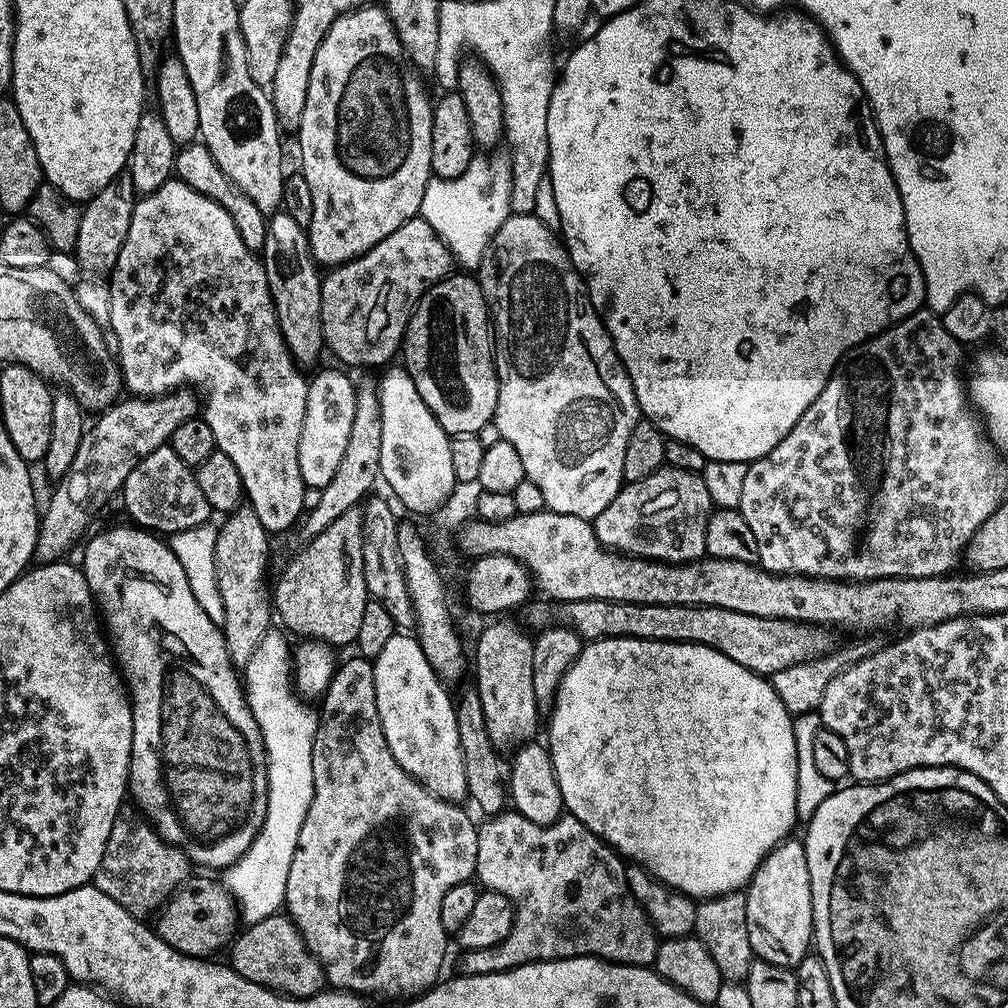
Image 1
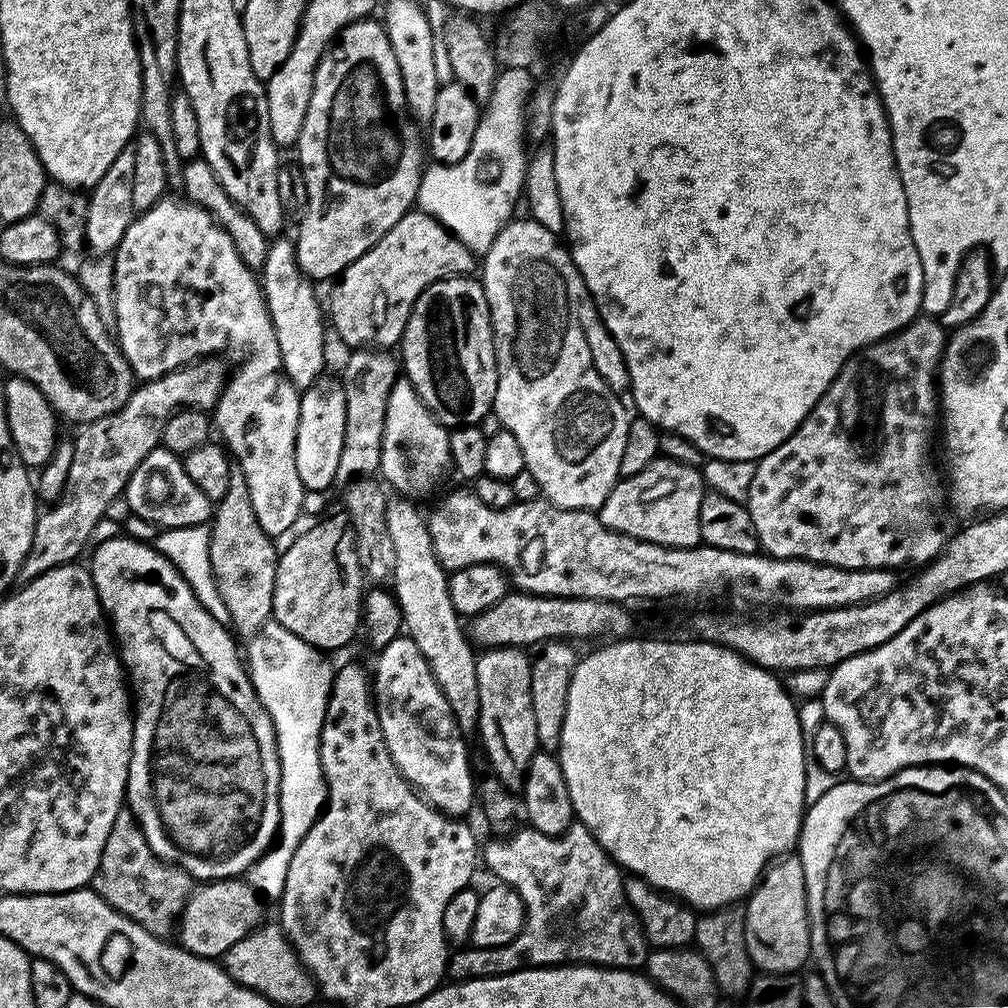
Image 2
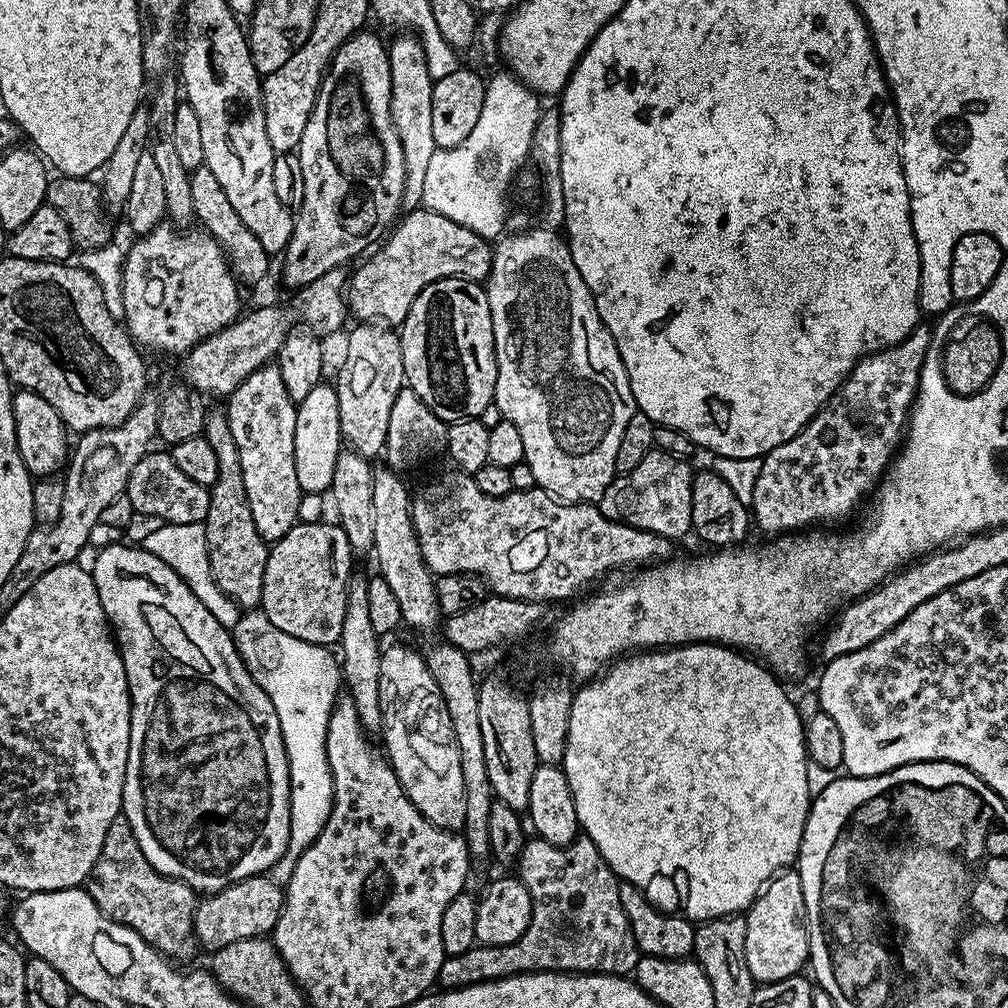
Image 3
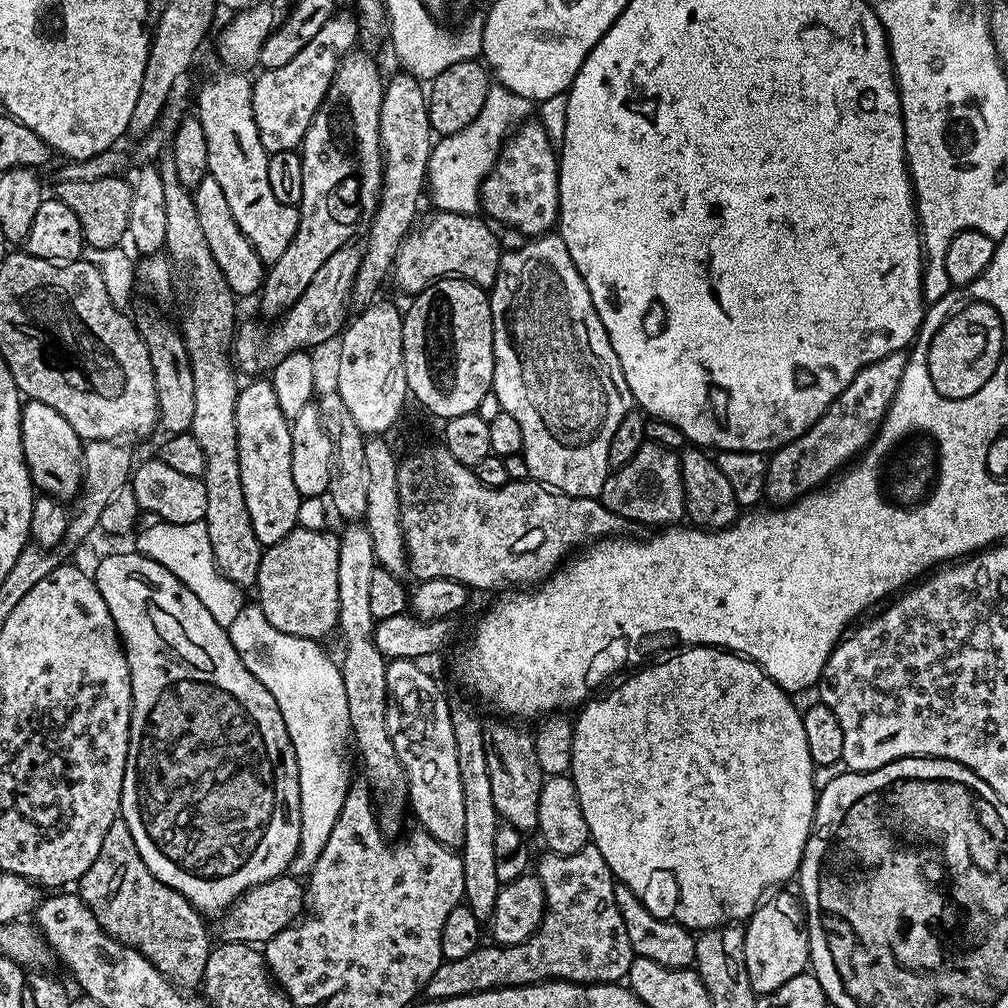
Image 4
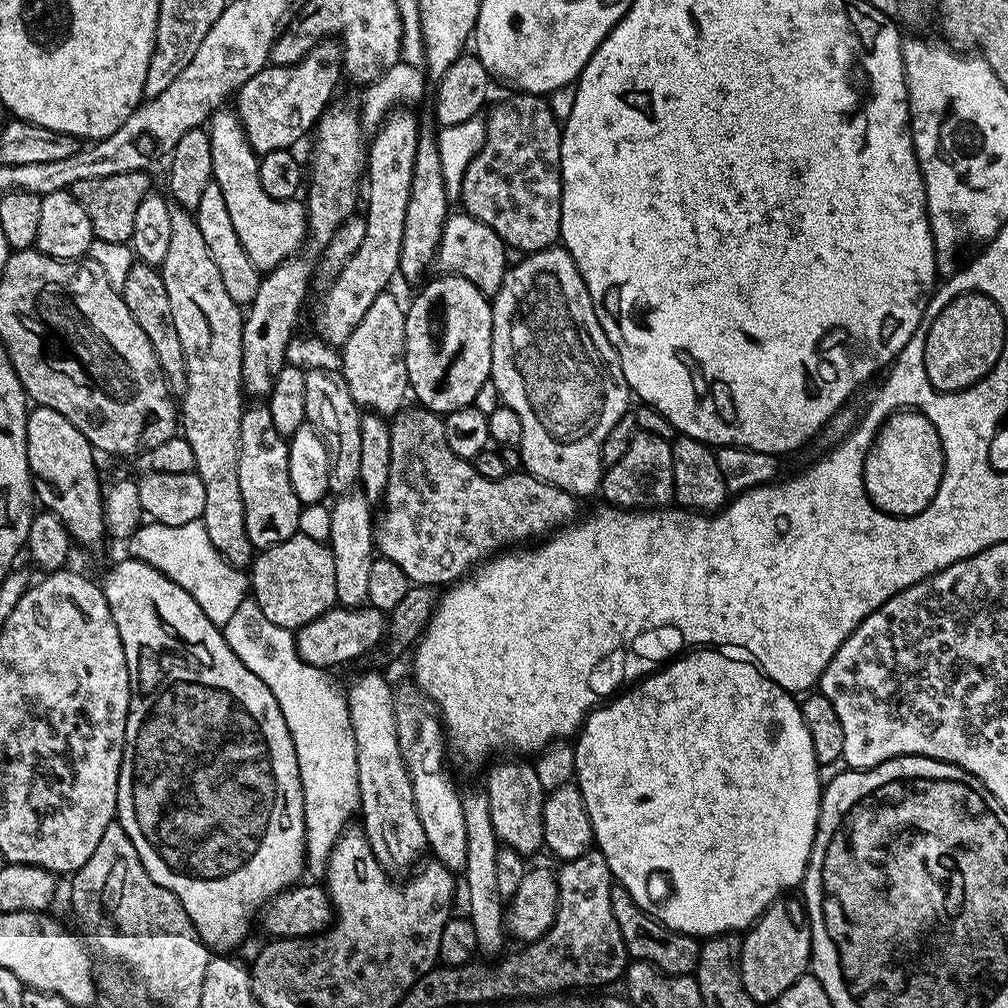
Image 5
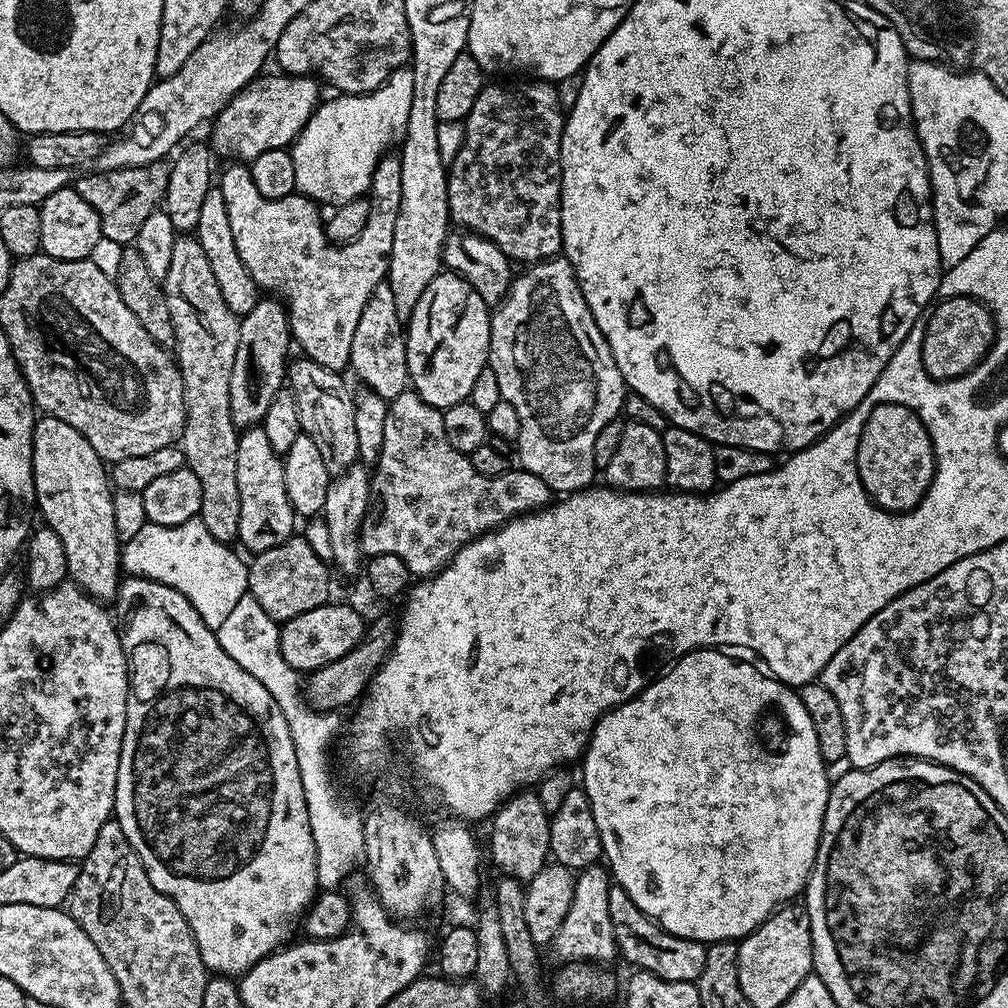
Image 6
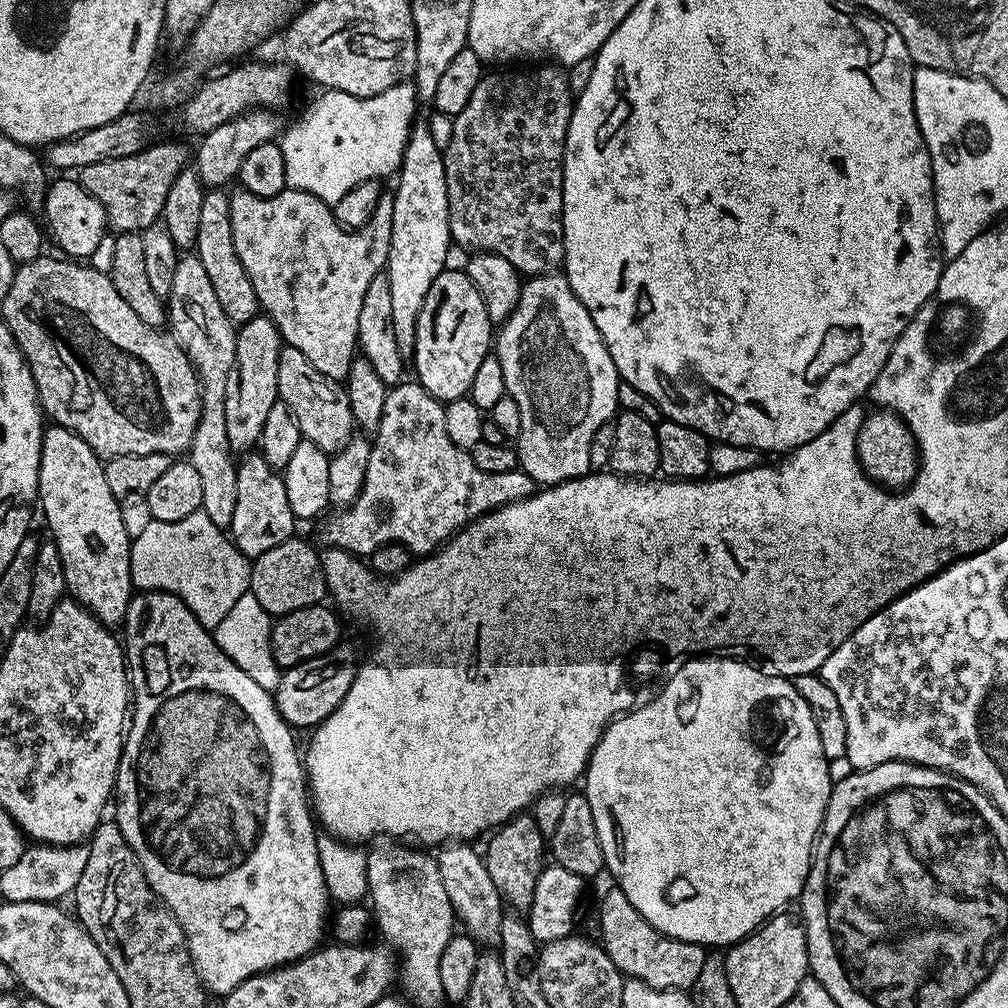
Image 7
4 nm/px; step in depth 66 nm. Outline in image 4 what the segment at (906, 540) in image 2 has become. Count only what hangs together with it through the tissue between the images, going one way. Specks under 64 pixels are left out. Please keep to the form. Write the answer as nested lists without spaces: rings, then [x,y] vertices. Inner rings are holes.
[[[907,351],[892,352],[886,358],[866,366],[854,378],[854,382],[850,382],[850,386],[846,386],[846,390],[842,390],[834,402],[830,402],[830,406],[820,415],[818,422],[806,430],[806,434],[775,449],[767,457],[763,495],[772,499],[769,501],[776,506],[791,504],[793,500],[827,484],[845,465],[855,461],[871,444],[884,421],[909,359]]]

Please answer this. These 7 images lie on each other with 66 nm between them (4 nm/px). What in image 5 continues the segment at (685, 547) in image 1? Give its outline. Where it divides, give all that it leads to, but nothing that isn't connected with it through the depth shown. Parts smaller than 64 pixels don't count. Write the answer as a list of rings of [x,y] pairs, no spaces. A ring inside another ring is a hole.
[[[637,431],[626,446],[626,454],[618,462],[607,465],[600,478],[599,495],[604,495],[613,508],[629,510],[659,510],[669,507],[674,500],[674,458],[667,439],[652,433]]]

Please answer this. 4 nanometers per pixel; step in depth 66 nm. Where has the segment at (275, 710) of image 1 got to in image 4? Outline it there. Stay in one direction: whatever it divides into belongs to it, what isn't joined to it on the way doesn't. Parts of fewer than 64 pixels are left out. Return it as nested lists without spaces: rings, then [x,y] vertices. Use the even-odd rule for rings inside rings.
[[[255,602],[245,603],[244,608],[238,610],[238,618],[234,618],[226,631],[246,670],[250,670],[250,674],[254,674],[254,678],[258,678],[258,682],[262,682],[262,686],[274,694],[274,702],[278,702],[278,710],[282,710],[282,722],[286,722],[286,734],[290,734],[290,742],[294,746],[300,787],[300,841],[291,871],[307,874],[312,871],[312,863],[318,854],[322,854],[322,846],[326,846],[326,838],[330,838],[334,822],[338,822],[342,802],[347,798],[350,787],[347,760],[352,727],[350,710],[346,710],[346,686],[342,686],[340,665],[320,649],[317,641],[282,634],[282,630],[270,626],[270,622],[266,622],[266,614],[262,614],[260,605]]]

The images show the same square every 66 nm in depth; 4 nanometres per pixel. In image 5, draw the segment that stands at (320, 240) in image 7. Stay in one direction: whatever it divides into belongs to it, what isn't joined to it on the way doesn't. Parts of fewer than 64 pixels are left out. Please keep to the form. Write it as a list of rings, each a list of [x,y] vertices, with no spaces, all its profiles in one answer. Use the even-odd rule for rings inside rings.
[[[400,106],[395,109],[385,119],[384,123],[379,125],[375,129],[376,141],[371,141],[370,147],[366,152],[366,200],[368,196],[368,212],[366,211],[366,219],[368,225],[366,226],[366,239],[362,241],[362,246],[358,246],[358,250],[354,254],[354,258],[350,258],[350,262],[346,262],[346,266],[342,266],[342,270],[337,276],[331,281],[332,284],[328,288],[328,293],[324,296],[324,309],[320,312],[320,331],[318,331],[318,336],[321,340],[326,343],[342,346],[346,342],[346,338],[350,338],[350,334],[354,334],[354,326],[358,326],[358,322],[362,322],[362,314],[366,314],[366,310],[370,310],[370,302],[374,302],[374,298],[378,298],[378,294],[382,294],[391,284],[392,279],[397,279],[398,273],[400,271],[400,255],[402,254],[402,230],[406,230],[406,208],[410,206],[410,186],[412,185],[412,179],[414,178],[414,158],[418,154],[418,138],[420,137],[420,122],[419,119],[414,115],[411,116],[407,112],[407,107]],[[232,110],[213,112],[212,119],[206,125],[210,138],[210,154],[212,155],[212,178],[222,190],[222,198],[226,198],[226,210],[230,213],[230,222],[234,222],[234,231],[238,234],[238,242],[242,242],[242,250],[250,262],[262,274],[277,268],[289,256],[301,251],[300,243],[305,243],[308,234],[308,214],[299,199],[276,201],[262,188],[259,177],[261,157],[244,139],[244,124]]]

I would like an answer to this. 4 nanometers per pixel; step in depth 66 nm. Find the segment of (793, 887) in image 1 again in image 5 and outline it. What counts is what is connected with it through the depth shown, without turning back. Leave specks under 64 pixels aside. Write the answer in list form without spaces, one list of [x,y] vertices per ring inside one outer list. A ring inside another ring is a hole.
[[[781,898],[774,904],[769,904],[765,912],[760,915],[760,919],[747,929],[740,946],[740,973],[742,974],[742,986],[746,986],[746,994],[757,1006],[766,1006],[782,990],[794,986],[794,982],[799,976],[805,975],[809,971],[812,959],[812,927],[808,925],[807,911],[799,899],[788,900]]]

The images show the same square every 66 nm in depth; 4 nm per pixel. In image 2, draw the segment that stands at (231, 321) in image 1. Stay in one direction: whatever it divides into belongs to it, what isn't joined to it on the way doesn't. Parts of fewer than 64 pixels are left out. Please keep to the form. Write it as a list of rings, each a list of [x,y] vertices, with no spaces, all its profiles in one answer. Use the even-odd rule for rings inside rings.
[[[165,194],[157,204],[150,206],[150,210],[139,213],[116,247],[112,260],[113,304],[117,314],[114,336],[120,345],[120,353],[132,367],[133,377],[140,382],[157,380],[194,360],[224,354],[220,352],[245,352],[248,355],[241,362],[240,369],[237,372],[235,369],[228,377],[214,409],[214,428],[220,431],[223,447],[246,478],[258,526],[262,526],[266,535],[279,538],[302,516],[305,489],[295,466],[295,434],[301,393],[282,370],[278,338],[257,273],[238,258],[230,234],[222,230],[210,213],[179,195],[172,195]]]

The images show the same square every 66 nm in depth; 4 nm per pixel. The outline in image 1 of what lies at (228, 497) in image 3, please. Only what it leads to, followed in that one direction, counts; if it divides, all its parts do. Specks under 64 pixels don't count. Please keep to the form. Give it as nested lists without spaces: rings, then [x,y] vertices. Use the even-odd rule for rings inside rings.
[[[241,506],[227,513],[216,529],[214,562],[218,578],[218,592],[222,594],[224,623],[222,631],[226,650],[233,668],[242,670],[250,662],[258,642],[274,624],[274,604],[270,599],[270,580],[268,584],[268,540],[270,534],[258,522],[258,514],[250,506]]]

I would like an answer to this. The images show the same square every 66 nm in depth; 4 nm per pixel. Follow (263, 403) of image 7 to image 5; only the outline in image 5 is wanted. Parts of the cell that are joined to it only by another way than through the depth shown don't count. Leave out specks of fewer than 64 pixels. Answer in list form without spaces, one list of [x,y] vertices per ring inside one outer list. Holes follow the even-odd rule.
[[[304,254],[289,256],[271,272],[260,277],[258,294],[244,312],[242,330],[242,386],[245,397],[266,398],[272,392],[278,374],[285,368],[286,346],[297,331],[300,307],[308,296],[308,283],[314,276],[314,264]]]

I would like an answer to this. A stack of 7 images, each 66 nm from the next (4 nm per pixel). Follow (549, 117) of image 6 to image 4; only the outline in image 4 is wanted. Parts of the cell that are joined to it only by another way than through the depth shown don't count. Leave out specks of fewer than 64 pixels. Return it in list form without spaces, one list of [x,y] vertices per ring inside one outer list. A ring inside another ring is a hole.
[[[532,118],[520,124],[504,141],[496,164],[480,187],[479,207],[489,221],[505,224],[521,232],[524,238],[546,236],[555,229],[552,228],[555,224],[557,227],[562,216],[559,185],[557,145],[549,140],[539,119]]]

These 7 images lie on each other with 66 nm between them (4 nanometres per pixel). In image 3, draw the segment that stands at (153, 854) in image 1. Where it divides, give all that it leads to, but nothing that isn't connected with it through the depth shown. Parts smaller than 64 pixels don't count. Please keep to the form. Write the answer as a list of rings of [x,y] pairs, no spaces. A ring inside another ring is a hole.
[[[118,815],[110,822],[110,830],[106,830],[106,842],[102,842],[102,850],[98,854],[98,862],[92,868],[92,874],[86,884],[86,891],[94,898],[98,910],[114,922],[124,924],[134,930],[156,951],[173,962],[192,960],[198,953],[194,918],[196,917],[197,893],[186,882],[171,880],[164,876],[150,862],[146,862],[146,854],[138,846],[138,838],[134,838],[134,830],[130,830],[130,822],[124,815]]]

